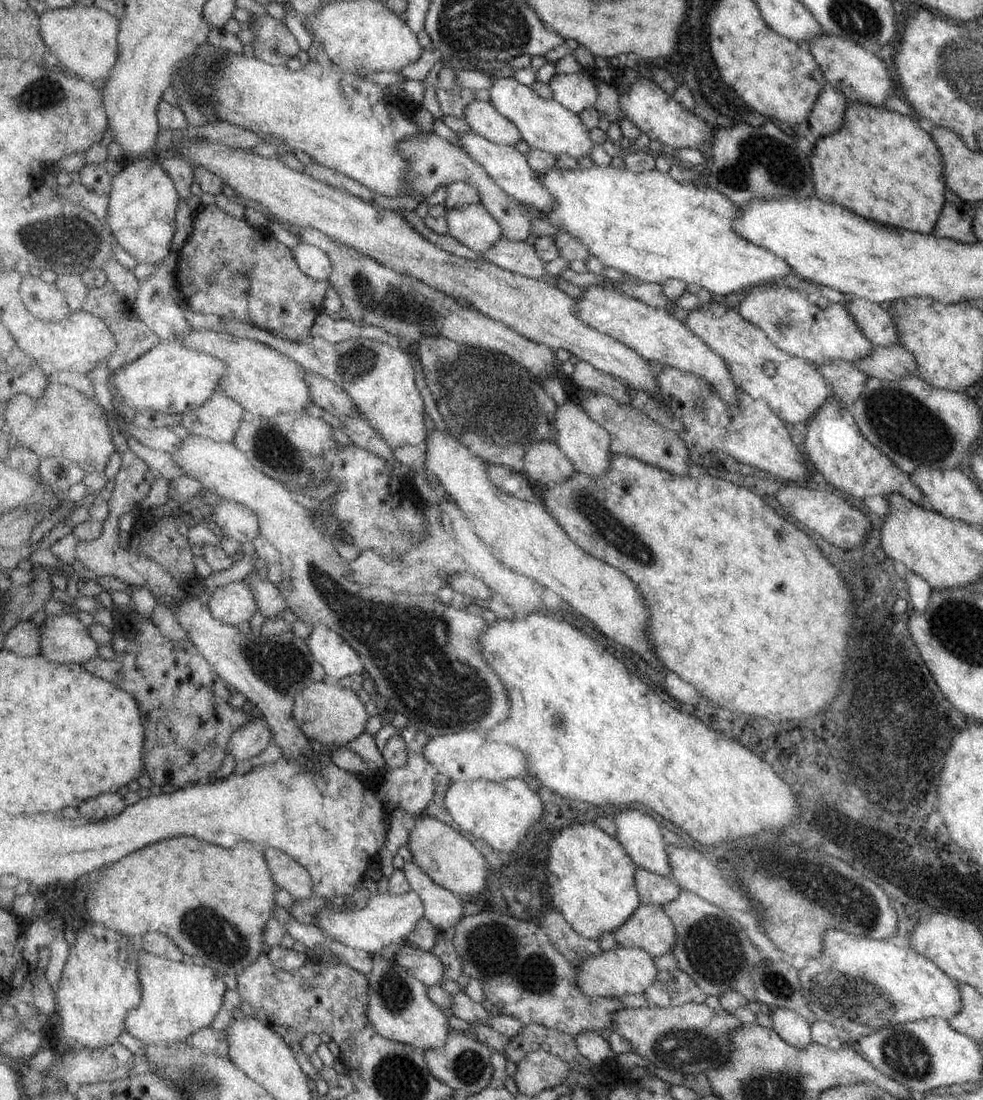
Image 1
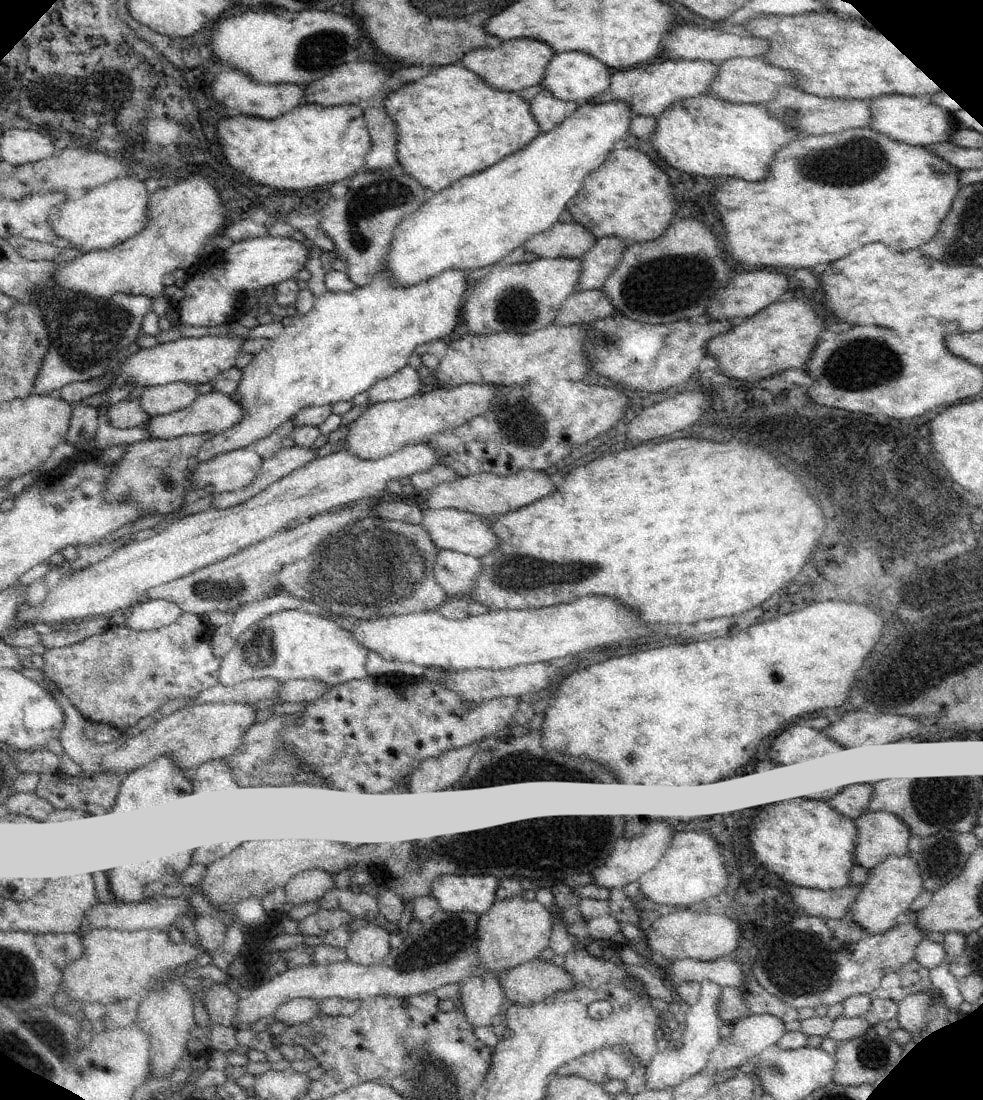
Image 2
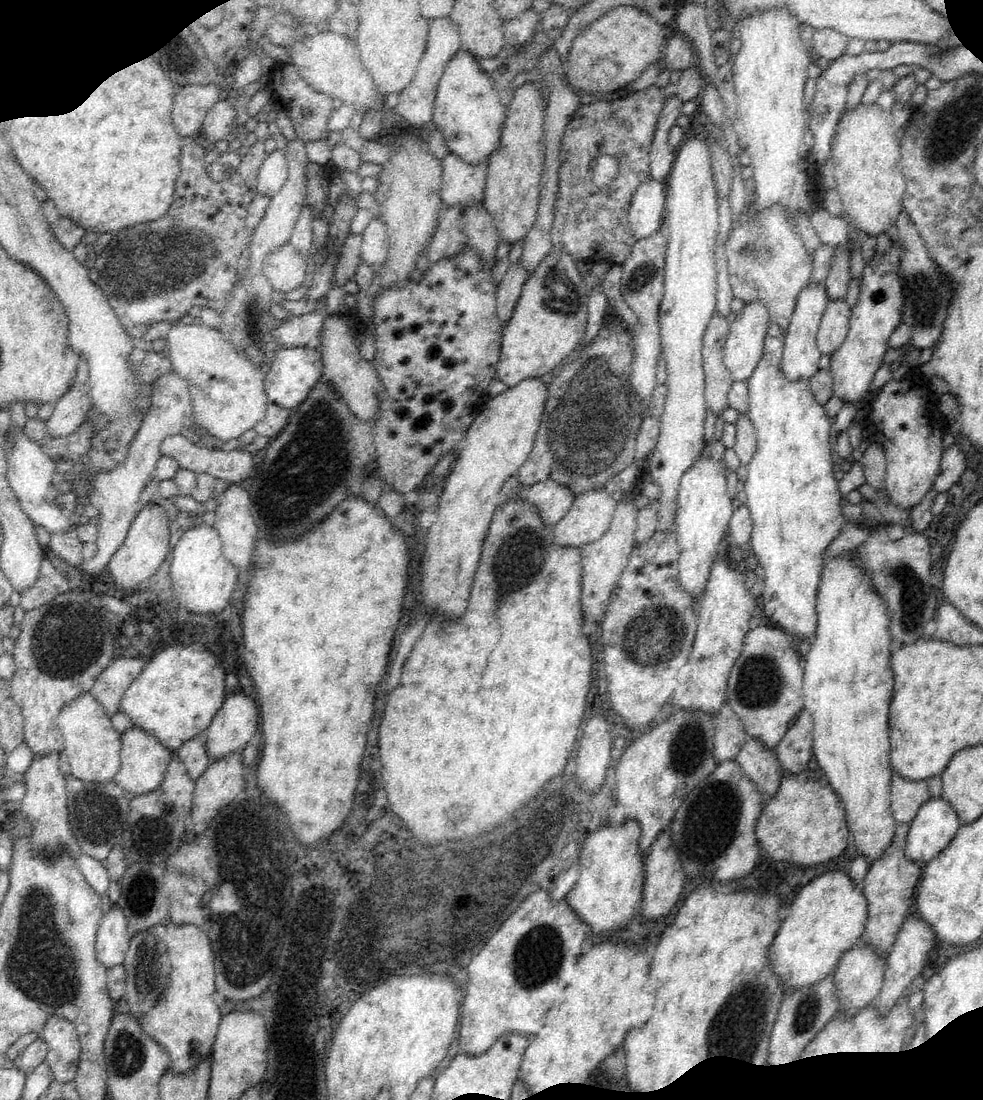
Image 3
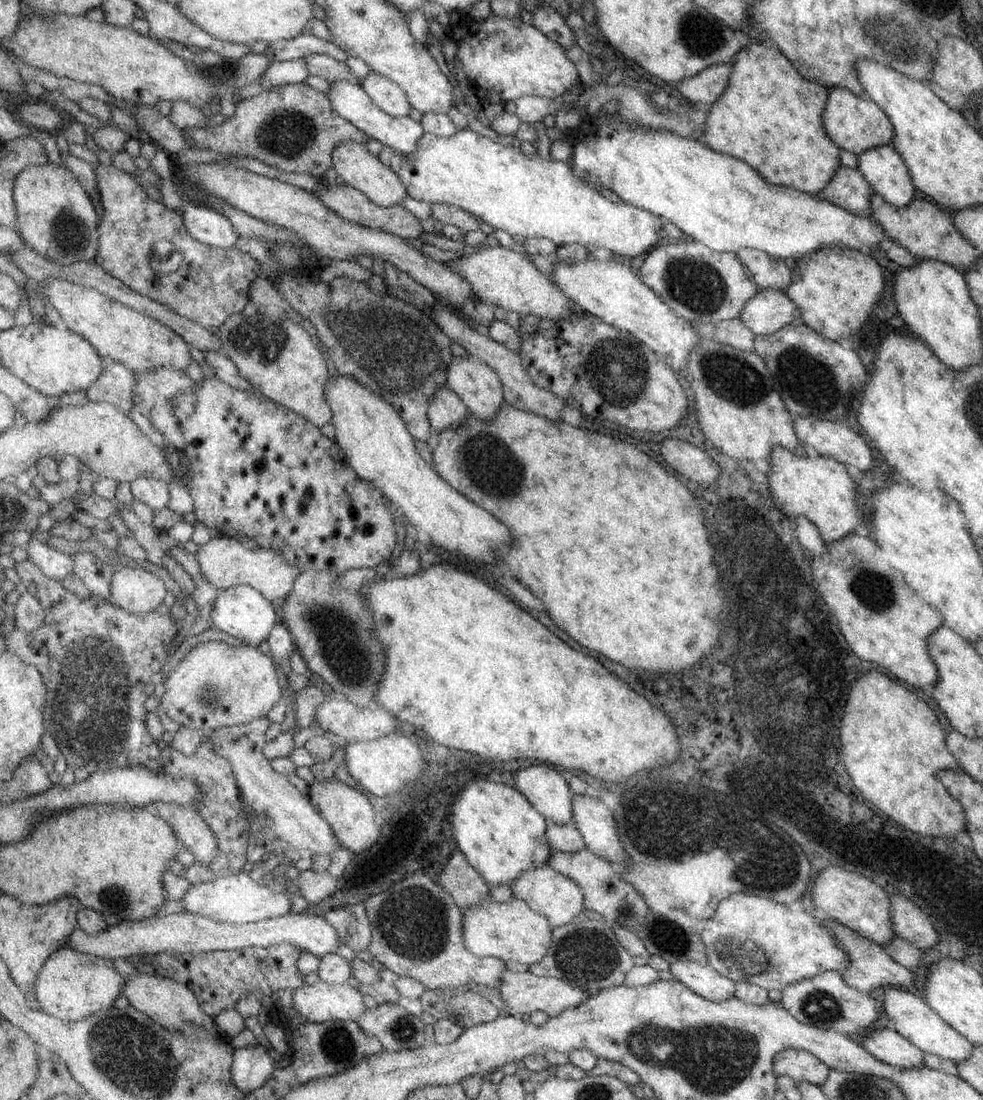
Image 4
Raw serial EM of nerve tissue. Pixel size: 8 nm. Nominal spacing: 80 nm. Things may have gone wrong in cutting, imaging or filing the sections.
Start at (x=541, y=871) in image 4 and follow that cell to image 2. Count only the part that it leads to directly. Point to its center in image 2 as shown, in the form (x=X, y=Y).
(x=882, y=833)

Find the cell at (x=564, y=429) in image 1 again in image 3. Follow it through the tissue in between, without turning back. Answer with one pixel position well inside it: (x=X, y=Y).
(x=590, y=520)

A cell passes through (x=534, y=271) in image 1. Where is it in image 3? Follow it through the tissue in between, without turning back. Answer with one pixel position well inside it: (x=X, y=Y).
(x=718, y=377)

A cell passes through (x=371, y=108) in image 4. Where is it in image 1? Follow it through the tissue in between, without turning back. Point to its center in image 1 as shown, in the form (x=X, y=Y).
(x=510, y=169)

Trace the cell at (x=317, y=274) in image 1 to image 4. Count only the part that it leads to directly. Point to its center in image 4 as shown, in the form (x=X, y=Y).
(x=206, y=225)

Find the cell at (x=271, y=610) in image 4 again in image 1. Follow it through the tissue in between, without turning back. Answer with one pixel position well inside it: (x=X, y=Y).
(x=342, y=660)

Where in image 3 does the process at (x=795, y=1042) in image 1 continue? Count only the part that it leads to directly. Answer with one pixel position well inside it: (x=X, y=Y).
(x=112, y=939)

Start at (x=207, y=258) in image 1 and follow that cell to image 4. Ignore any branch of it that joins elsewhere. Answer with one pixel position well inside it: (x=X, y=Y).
(x=212, y=285)

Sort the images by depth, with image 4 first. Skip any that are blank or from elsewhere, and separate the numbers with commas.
4, 3, 2, 1

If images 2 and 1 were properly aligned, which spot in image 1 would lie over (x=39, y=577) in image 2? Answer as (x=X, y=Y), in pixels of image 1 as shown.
(x=261, y=144)

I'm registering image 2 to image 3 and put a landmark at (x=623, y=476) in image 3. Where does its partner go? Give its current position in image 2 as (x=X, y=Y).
(x=392, y=514)

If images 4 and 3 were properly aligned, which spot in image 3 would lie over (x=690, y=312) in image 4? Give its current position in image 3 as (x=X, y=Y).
(x=735, y=683)

